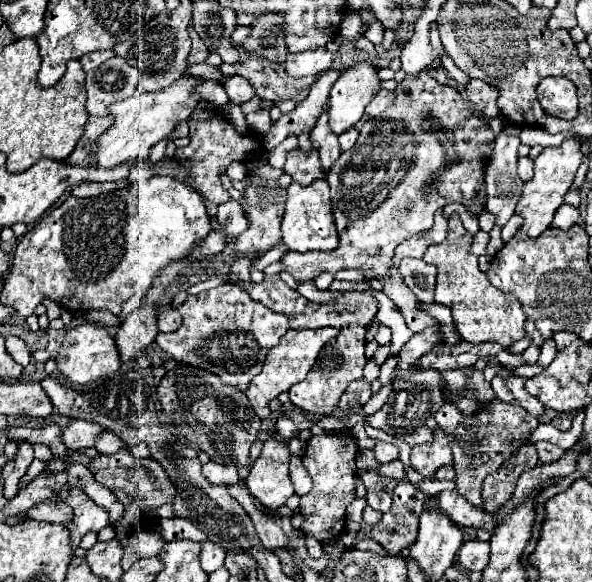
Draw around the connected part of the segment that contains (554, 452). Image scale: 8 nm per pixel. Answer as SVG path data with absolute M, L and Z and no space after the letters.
M538 441L536 449L538 449L538 457L542 463L554 463L564 455L564 449L560 449L552 443L546 443L546 441Z

